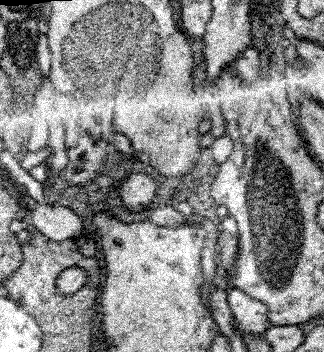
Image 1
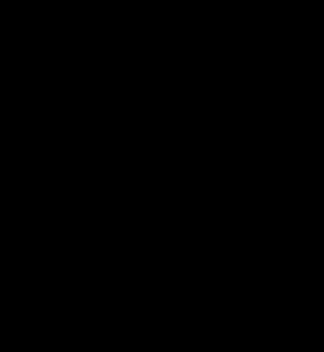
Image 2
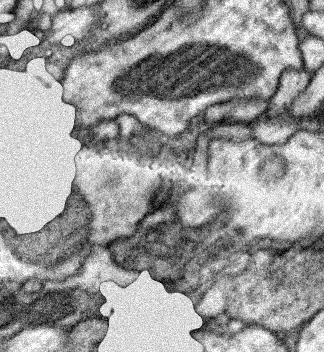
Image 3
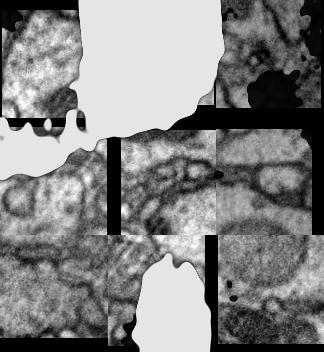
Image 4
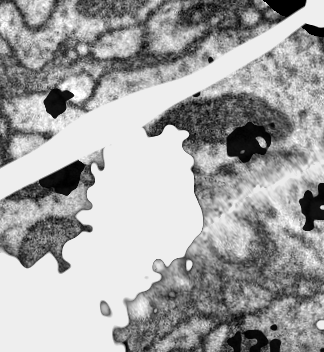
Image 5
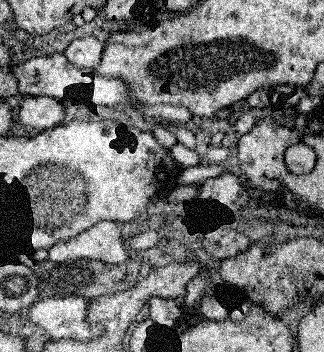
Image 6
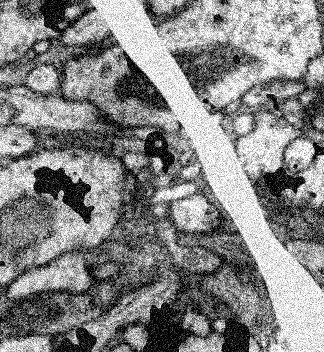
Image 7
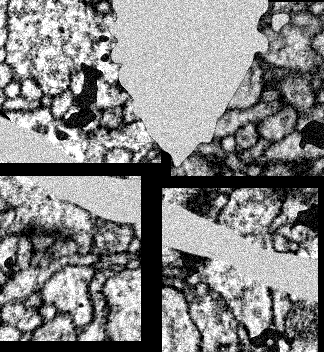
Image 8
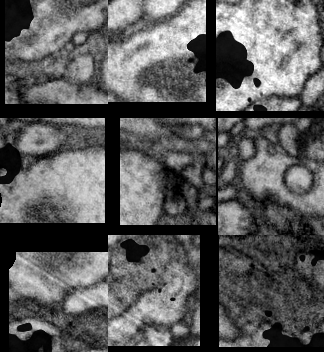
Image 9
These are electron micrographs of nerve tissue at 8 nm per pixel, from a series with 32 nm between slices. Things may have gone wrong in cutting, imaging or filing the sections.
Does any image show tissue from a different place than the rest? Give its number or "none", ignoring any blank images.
8

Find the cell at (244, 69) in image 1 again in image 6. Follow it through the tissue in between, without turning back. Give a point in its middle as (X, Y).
(86, 52)

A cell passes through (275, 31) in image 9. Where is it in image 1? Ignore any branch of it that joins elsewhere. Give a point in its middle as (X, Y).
(269, 184)

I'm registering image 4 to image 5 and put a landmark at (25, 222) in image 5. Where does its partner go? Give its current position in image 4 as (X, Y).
(288, 231)

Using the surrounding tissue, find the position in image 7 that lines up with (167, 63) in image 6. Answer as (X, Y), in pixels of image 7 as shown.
(128, 86)

